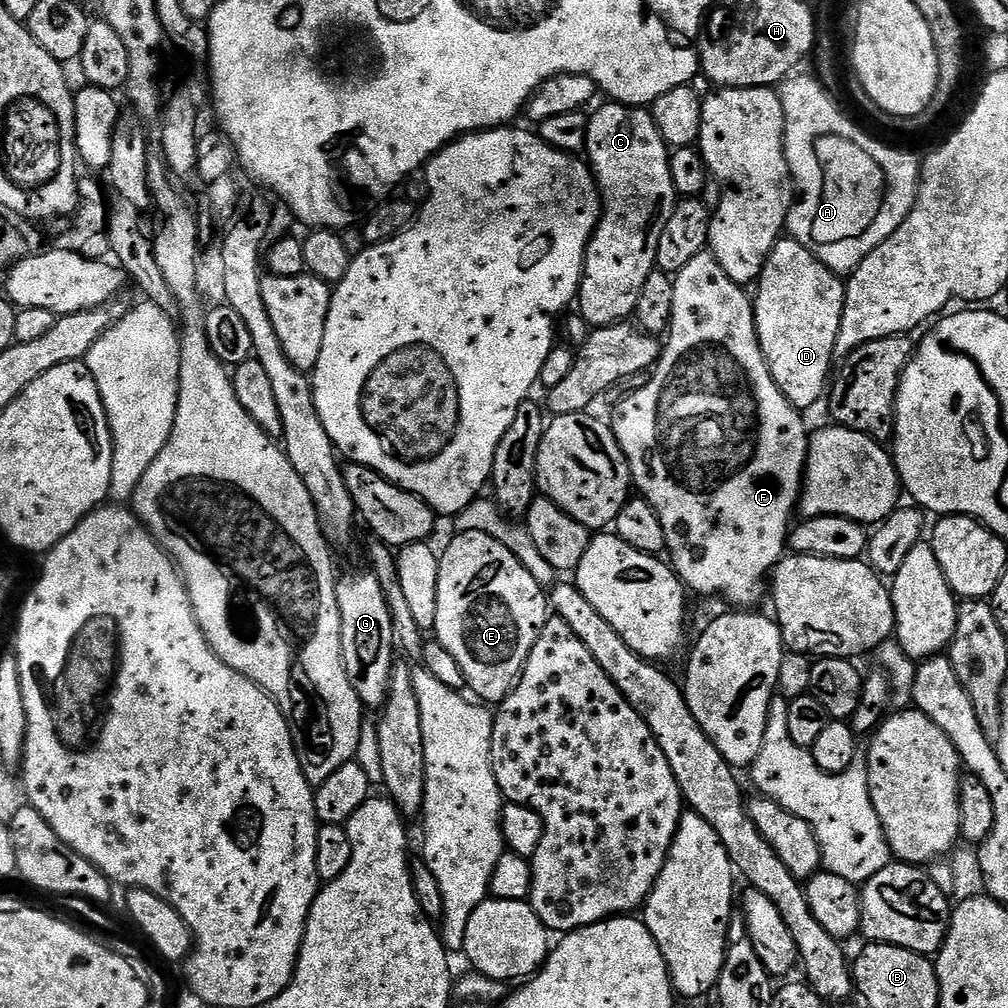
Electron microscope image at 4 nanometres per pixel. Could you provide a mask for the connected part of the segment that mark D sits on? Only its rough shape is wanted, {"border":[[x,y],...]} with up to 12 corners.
{"border":[[777,240],[754,292],[766,366],[795,408],[825,399],[845,281]]}

